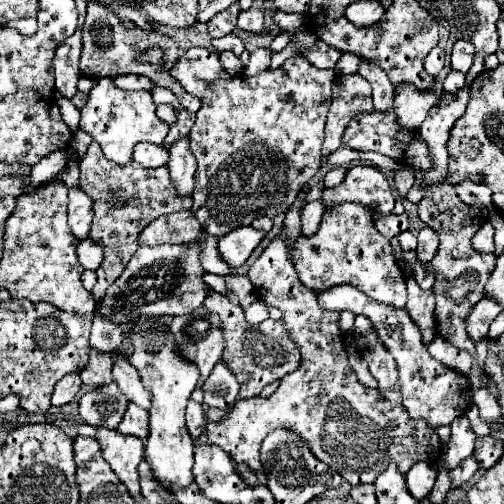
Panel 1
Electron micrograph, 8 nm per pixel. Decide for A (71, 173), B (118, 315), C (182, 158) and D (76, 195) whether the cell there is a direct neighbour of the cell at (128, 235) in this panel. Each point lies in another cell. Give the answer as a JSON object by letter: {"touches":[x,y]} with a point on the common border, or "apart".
{"A":{"touches":[79,174]},"B":{"touches":[118,276]},"C":{"touches":[173,185]},"D":{"touches":[91,208]}}

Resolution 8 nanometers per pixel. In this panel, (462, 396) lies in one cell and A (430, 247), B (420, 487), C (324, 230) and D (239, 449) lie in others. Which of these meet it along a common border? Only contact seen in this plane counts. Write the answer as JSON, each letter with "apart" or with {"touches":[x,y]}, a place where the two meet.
{"A":"apart","B":"apart","C":{"touches":[364,293]},"D":{"touches":[415,419]}}

